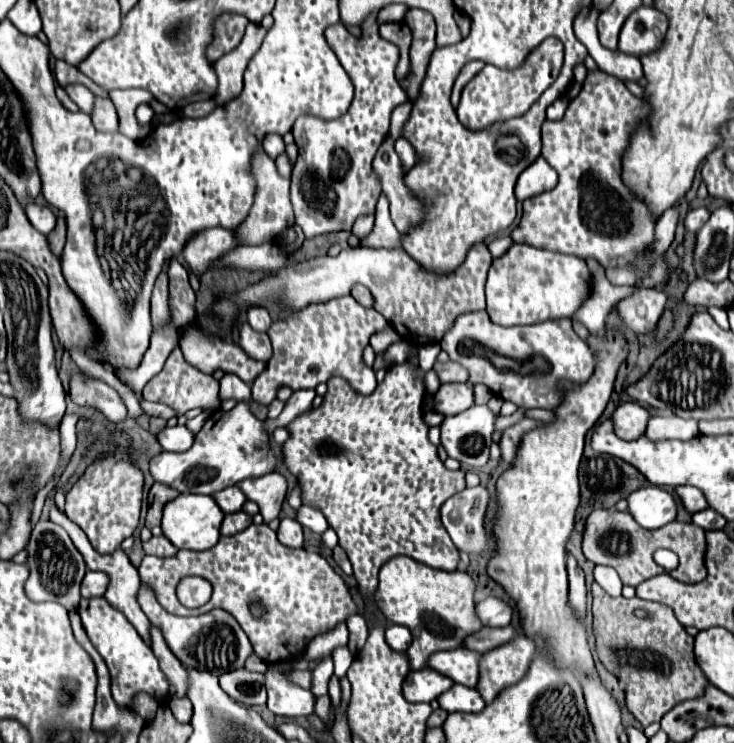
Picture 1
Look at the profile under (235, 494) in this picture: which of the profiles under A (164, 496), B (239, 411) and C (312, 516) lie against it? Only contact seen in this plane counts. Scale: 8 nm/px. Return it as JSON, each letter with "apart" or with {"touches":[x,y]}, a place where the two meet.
{"A":"apart","B":{"touches":[224,488]},"C":"apart"}

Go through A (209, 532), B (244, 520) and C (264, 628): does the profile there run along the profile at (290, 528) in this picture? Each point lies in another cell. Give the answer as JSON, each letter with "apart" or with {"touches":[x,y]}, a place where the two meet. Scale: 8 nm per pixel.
{"A":"apart","B":"apart","C":{"touches":[283,544]}}

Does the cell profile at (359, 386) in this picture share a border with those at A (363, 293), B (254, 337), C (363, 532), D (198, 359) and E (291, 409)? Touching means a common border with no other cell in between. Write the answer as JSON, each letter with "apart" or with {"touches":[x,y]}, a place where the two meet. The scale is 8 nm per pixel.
{"A":{"touches":[358,302]},"B":{"touches":[271,346]},"C":{"touches":[352,387]},"D":{"touches":[258,374]},"E":{"touches":[303,389]}}

